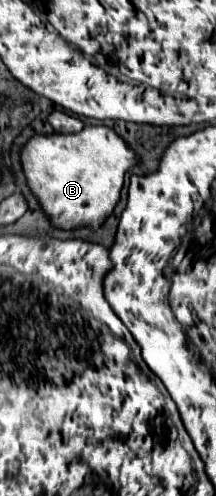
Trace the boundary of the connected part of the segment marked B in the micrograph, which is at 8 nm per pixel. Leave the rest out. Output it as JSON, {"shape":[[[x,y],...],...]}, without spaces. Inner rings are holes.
{"shape":[[[104,125],[86,126],[78,134],[34,136],[22,150],[22,168],[30,188],[46,214],[52,216],[52,224],[64,230],[78,226],[98,228],[114,210],[124,174],[132,166],[132,152],[124,140]]]}

